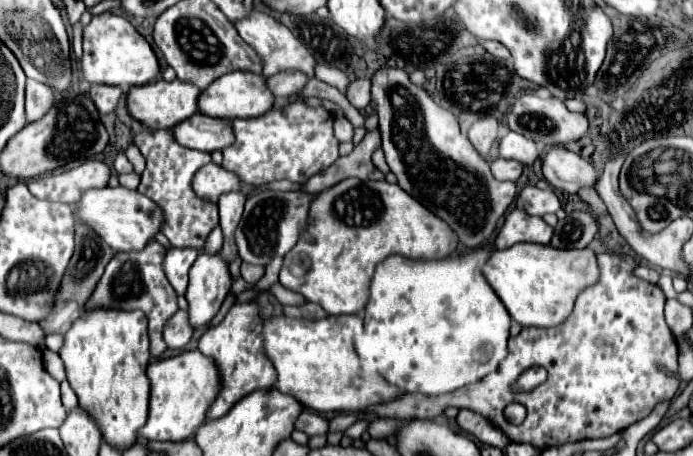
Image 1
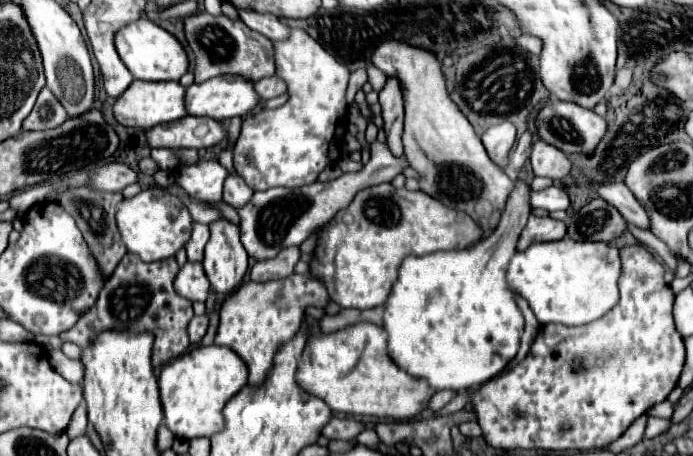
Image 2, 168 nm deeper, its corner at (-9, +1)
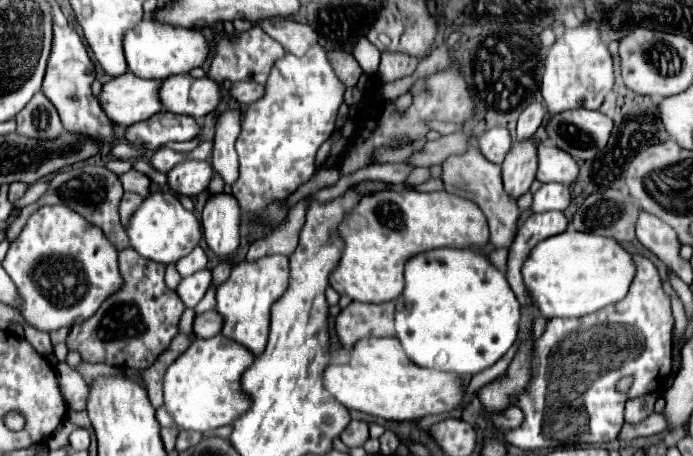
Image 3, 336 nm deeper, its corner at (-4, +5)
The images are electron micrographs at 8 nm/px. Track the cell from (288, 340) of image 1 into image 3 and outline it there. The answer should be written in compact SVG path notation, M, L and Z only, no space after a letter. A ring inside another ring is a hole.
M361 338L355 348L349 352L347 348L333 348L329 352L329 364L323 370L323 386L331 392L331 396L341 402L349 410L359 410L371 416L379 416L385 420L419 420L429 414L441 414L455 408L463 398L461 376L451 376L449 372L435 372L429 368L419 368L403 356L397 338Z

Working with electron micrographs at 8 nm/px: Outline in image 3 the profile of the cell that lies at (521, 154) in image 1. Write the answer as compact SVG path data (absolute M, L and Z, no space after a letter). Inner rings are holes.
M539 142L537 144L537 160L539 160L537 180L543 184L559 182L559 184L569 186L577 178L577 172L579 172L577 162L567 152L563 152L561 148L555 148L553 144Z

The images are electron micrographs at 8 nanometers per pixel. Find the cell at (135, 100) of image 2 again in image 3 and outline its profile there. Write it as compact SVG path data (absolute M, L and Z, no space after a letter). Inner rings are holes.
M125 72L123 76L103 84L99 102L109 120L131 126L149 120L155 112L163 110L159 88L159 80L145 80L133 72Z

